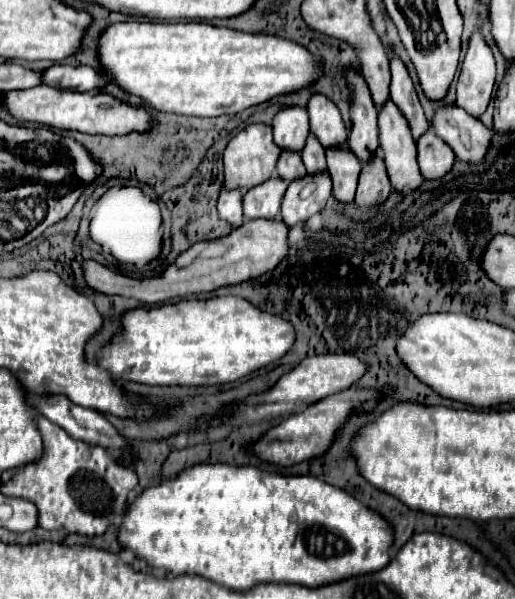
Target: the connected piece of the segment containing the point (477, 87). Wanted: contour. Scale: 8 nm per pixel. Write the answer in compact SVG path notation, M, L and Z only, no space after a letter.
M475 31L457 81L457 107L479 119L491 99L495 83L495 59L481 31Z

